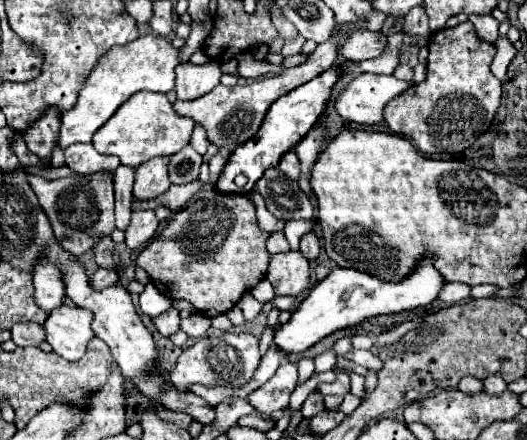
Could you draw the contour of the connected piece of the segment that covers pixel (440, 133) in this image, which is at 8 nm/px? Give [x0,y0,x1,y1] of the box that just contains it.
[385,21,501,153]

